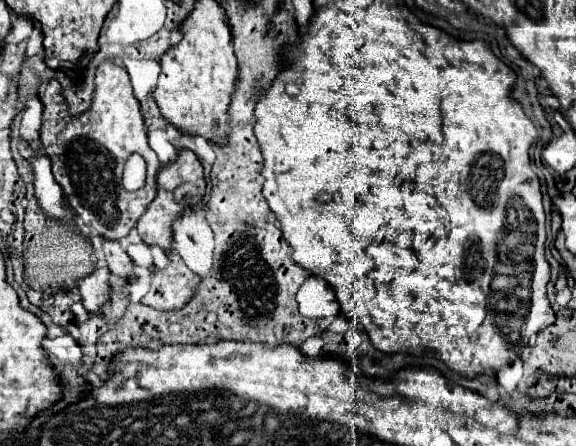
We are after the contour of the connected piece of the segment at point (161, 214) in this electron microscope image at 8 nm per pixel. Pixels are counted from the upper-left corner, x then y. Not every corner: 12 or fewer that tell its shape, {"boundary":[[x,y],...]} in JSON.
{"boundary":[[183,148],[163,164],[139,218],[145,244],[171,248],[171,222],[205,194],[203,166]]}

